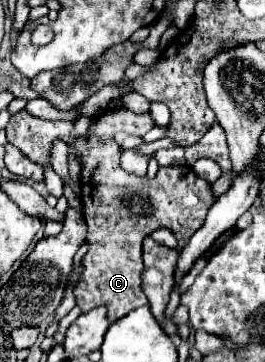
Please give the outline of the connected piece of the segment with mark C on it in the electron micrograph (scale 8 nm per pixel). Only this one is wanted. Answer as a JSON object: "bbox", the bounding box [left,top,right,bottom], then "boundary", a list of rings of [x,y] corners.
{"bbox":[74,107,216,323],"boundary":[[[116,107],[92,119],[88,133],[74,141],[82,167],[80,187],[88,225],[88,253],[82,259],[84,273],[74,293],[82,311],[90,311],[96,305],[108,307],[110,323],[148,303],[140,279],[142,239],[152,231],[166,227],[176,235],[178,243],[184,243],[202,227],[208,207],[216,203],[210,183],[200,179],[192,167],[160,167],[154,179],[136,177],[120,167],[122,147],[112,141],[114,133],[124,131],[142,137],[152,127],[154,121],[150,115],[136,115],[124,107]]]}

